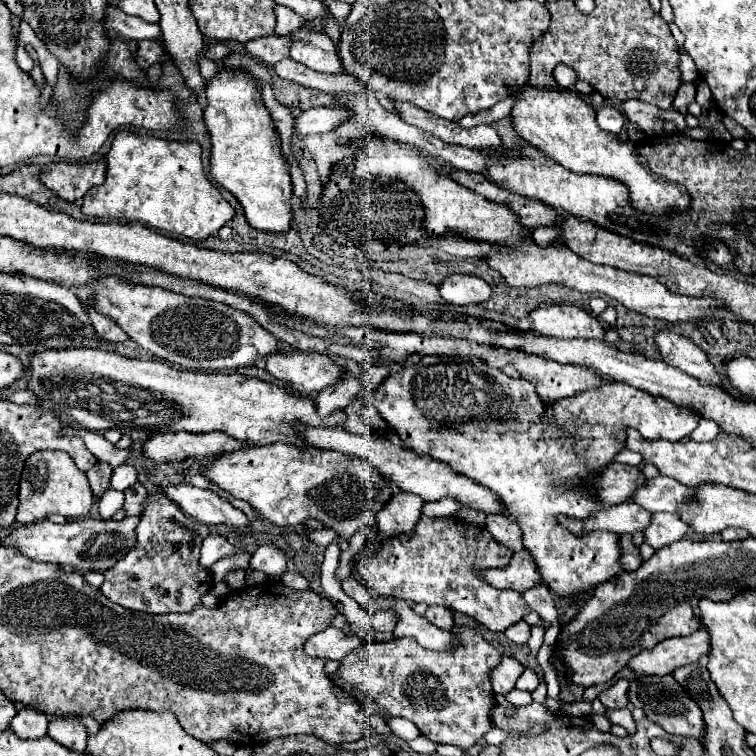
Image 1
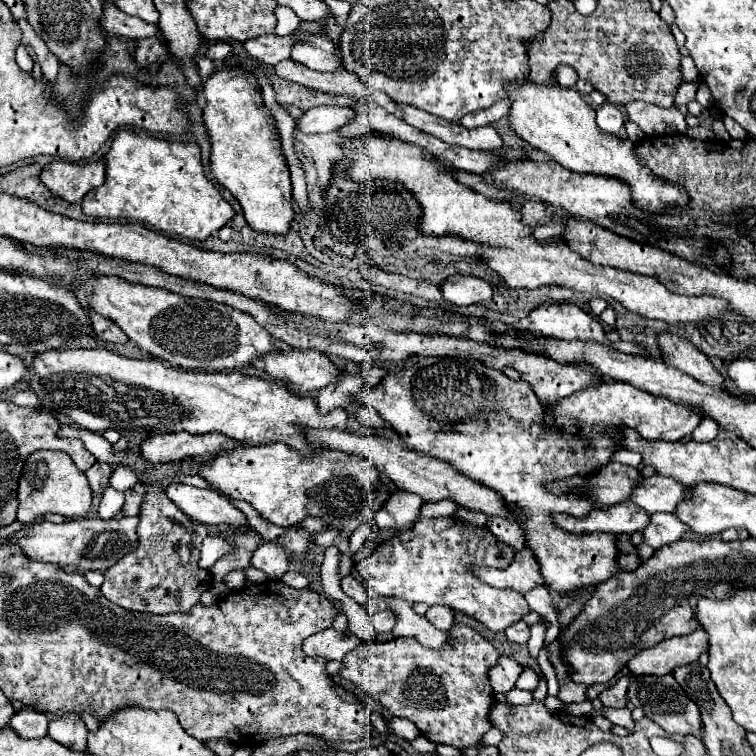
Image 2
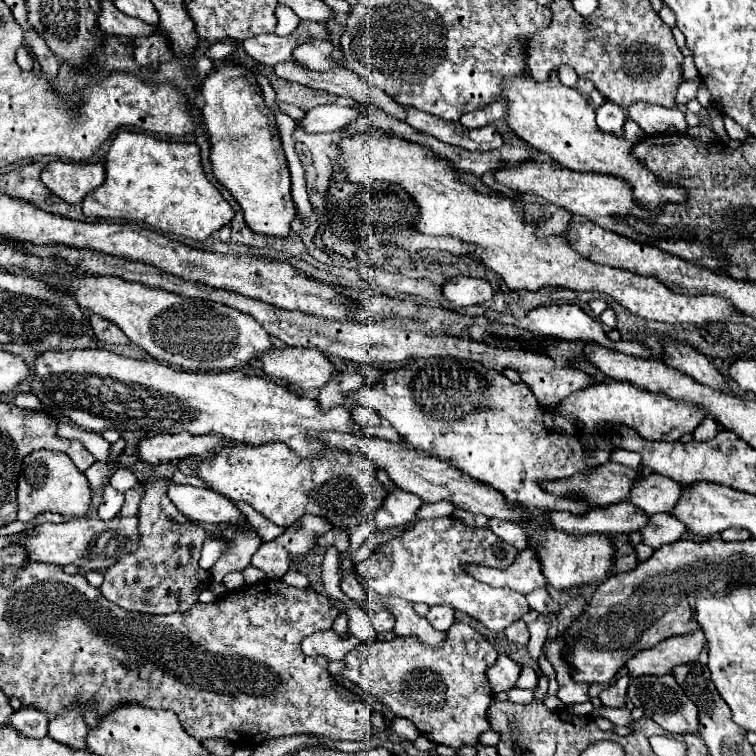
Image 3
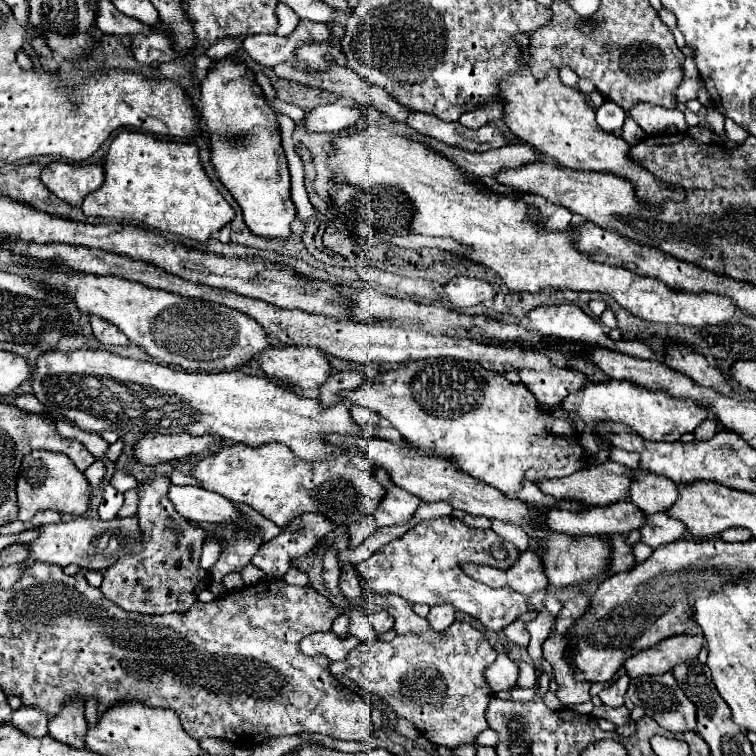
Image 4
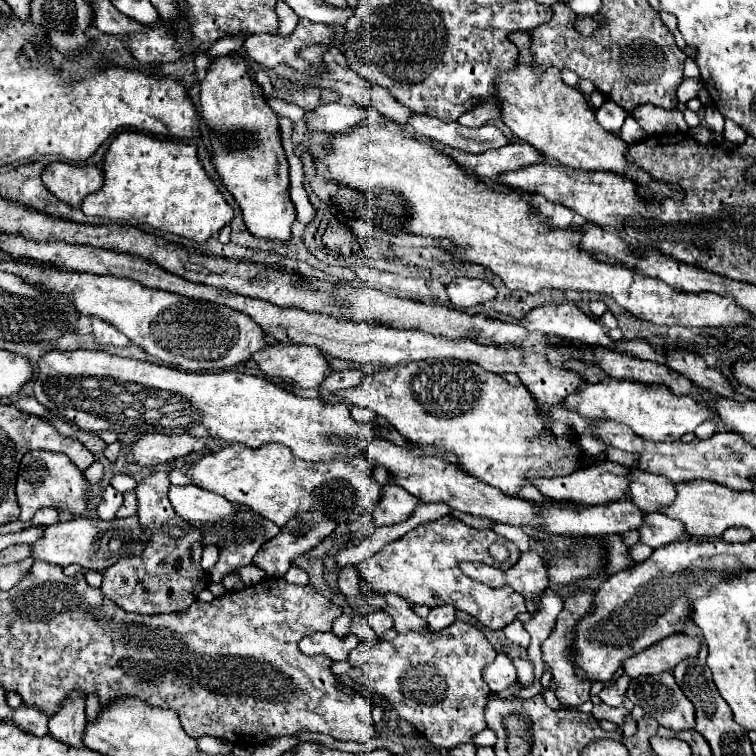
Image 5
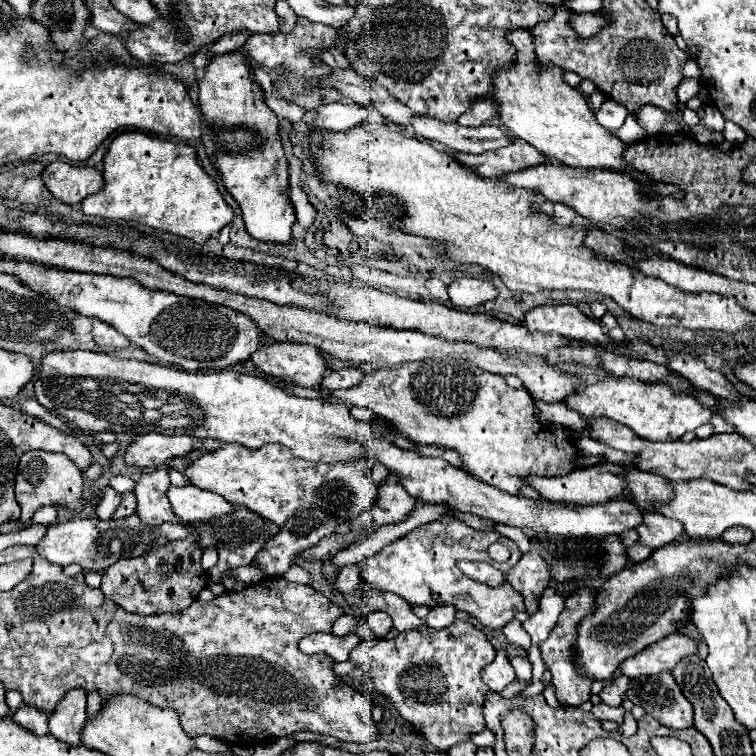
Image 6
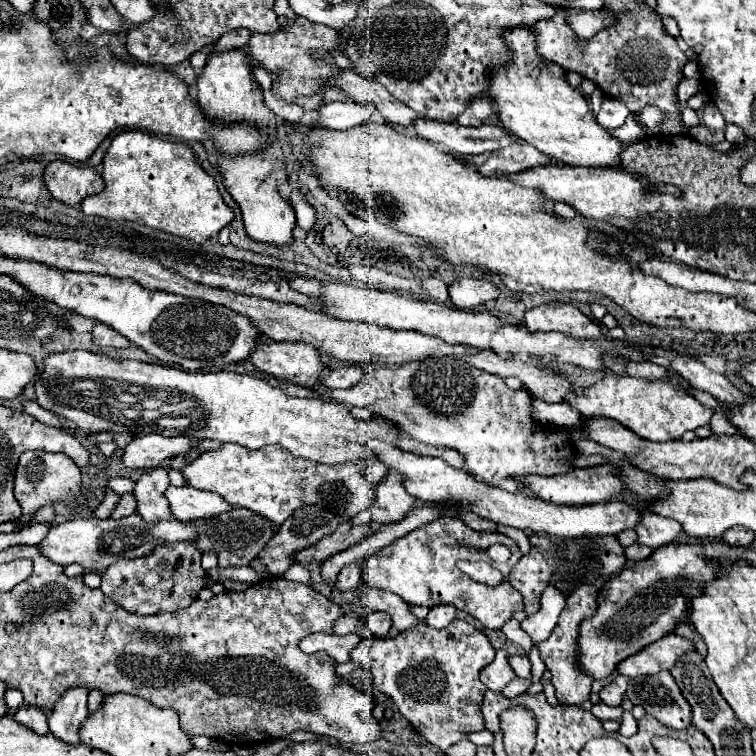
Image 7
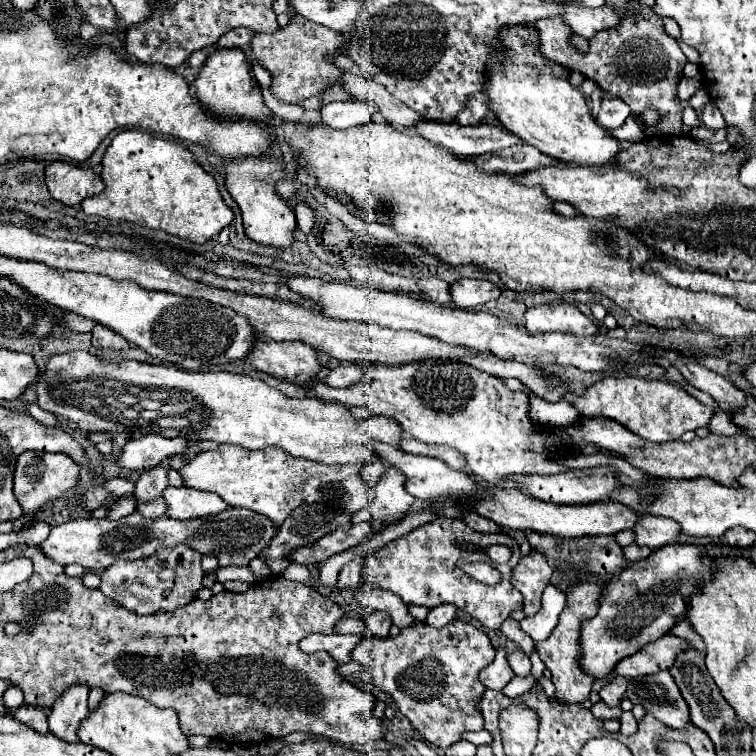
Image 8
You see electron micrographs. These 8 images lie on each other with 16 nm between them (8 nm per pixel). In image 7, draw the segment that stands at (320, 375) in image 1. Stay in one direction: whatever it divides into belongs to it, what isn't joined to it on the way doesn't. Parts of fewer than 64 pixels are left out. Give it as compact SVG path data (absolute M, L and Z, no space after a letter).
M260 342L260 348L248 356L248 362L260 372L306 388L320 382L320 370L324 370L318 350L296 342Z

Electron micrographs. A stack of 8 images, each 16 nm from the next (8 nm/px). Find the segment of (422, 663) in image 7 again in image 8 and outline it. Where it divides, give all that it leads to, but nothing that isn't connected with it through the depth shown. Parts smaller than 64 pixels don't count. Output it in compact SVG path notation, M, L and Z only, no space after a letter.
M454 618L444 628L416 622L400 630L398 636L364 636L350 656L362 664L362 672L356 674L358 678L392 694L400 712L412 722L420 736L446 750L450 744L462 740L462 732L484 728L476 704L486 688L480 684L478 672L494 660L494 652L486 632Z

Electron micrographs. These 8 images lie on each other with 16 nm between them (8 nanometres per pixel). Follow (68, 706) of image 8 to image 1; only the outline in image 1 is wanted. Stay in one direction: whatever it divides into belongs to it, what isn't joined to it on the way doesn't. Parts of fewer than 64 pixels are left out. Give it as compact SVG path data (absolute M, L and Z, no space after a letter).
M60 716L58 720L48 724L48 736L56 740L58 744L74 750L74 752L86 752L86 738L88 732L84 724L80 722L80 716Z

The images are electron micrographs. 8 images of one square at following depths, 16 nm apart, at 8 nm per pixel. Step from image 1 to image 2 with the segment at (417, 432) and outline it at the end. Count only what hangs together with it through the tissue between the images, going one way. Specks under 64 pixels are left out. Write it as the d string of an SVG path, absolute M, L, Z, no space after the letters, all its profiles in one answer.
M420 358L414 364L406 364L400 370L390 370L380 384L366 388L352 396L360 404L374 408L392 428L400 434L402 442L422 454L436 456L440 460L448 460L454 468L460 468L472 480L480 480L480 484L488 484L488 488L496 488L512 504L512 510L520 514L520 526L526 532L526 546L534 552L540 572L546 584L558 592L570 592L574 588L584 588L592 584L600 584L618 572L616 556L618 548L614 544L614 536L604 532L572 536L552 524L552 514L568 512L574 516L586 516L588 512L600 508L592 504L588 498L568 492L554 494L546 486L556 480L568 480L574 474L588 474L610 462L612 454L618 450L616 442L612 442L612 432L616 428L634 428L646 440L680 440L694 432L694 428L704 418L704 412L690 404L676 404L666 396L654 396L650 392L638 390L628 382L606 380L594 388L586 388L574 392L572 396L560 400L556 406L542 406L536 400L536 394L524 380L510 380L502 372L486 368L478 360L456 360L456 358Z

